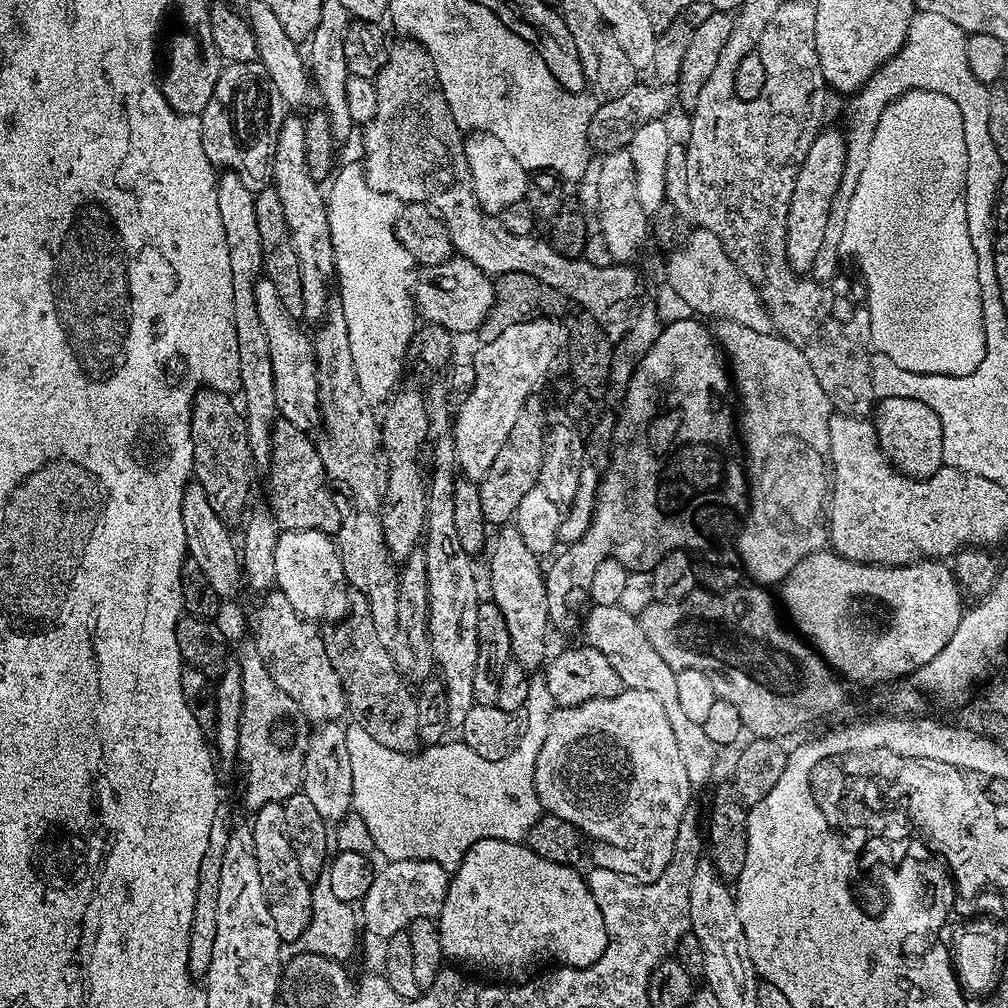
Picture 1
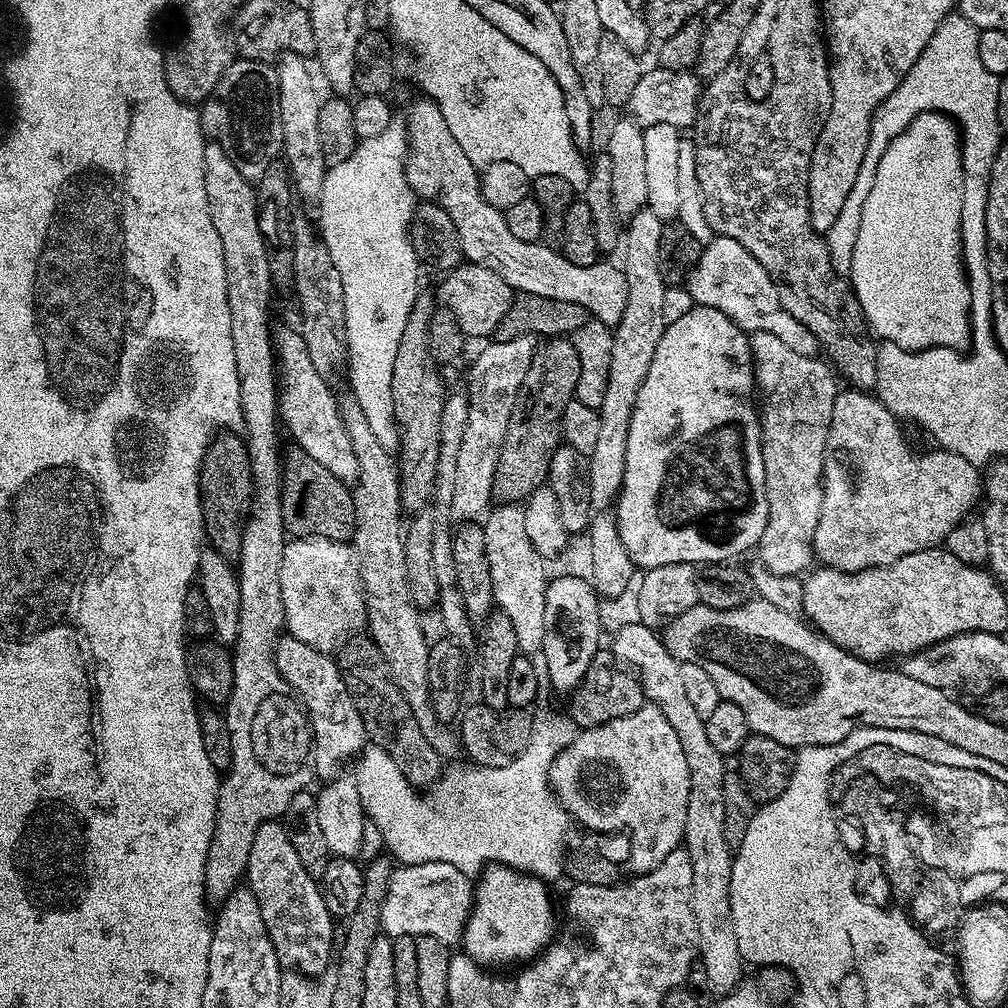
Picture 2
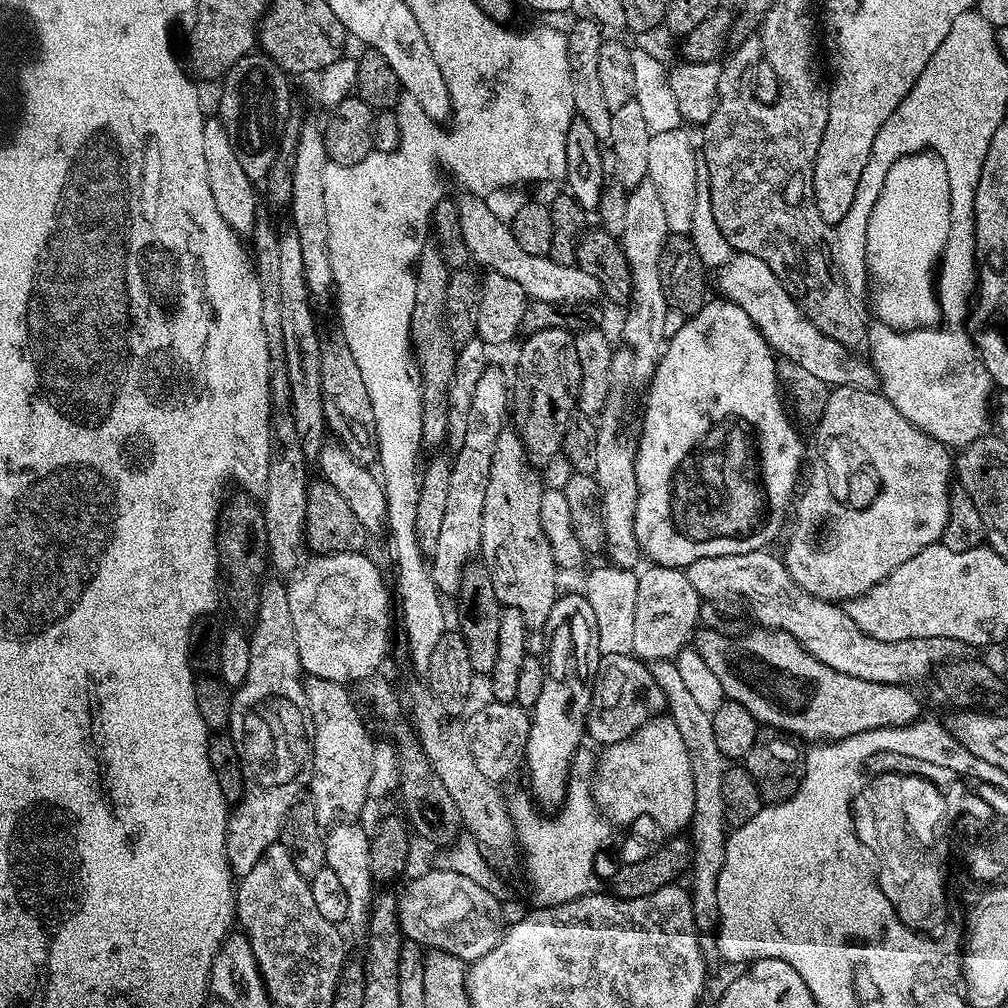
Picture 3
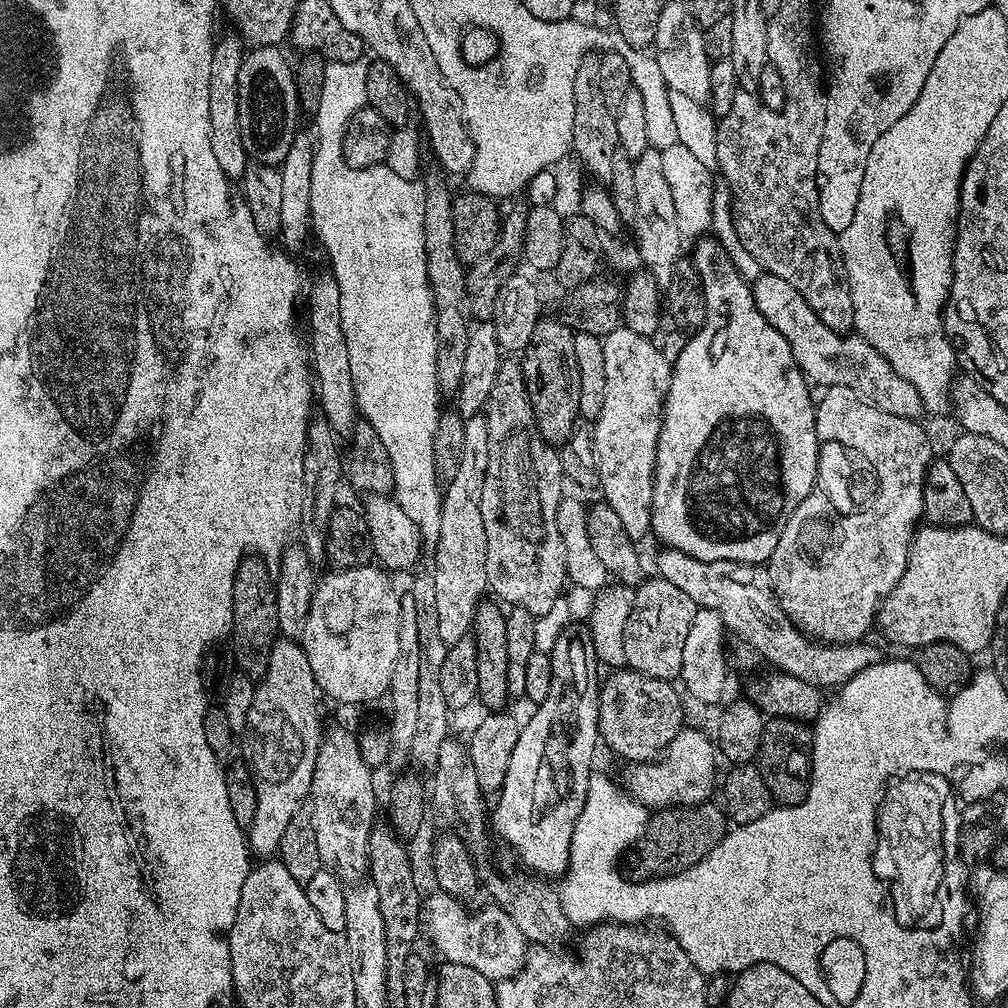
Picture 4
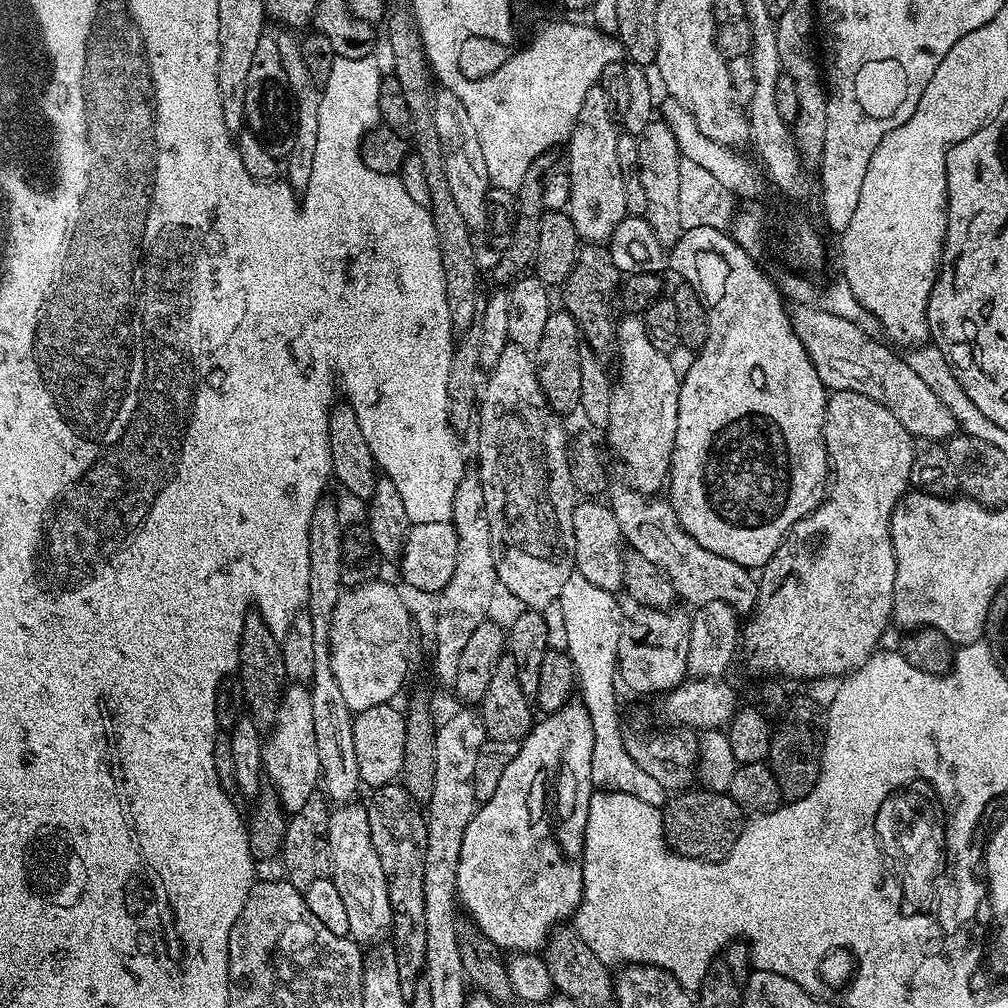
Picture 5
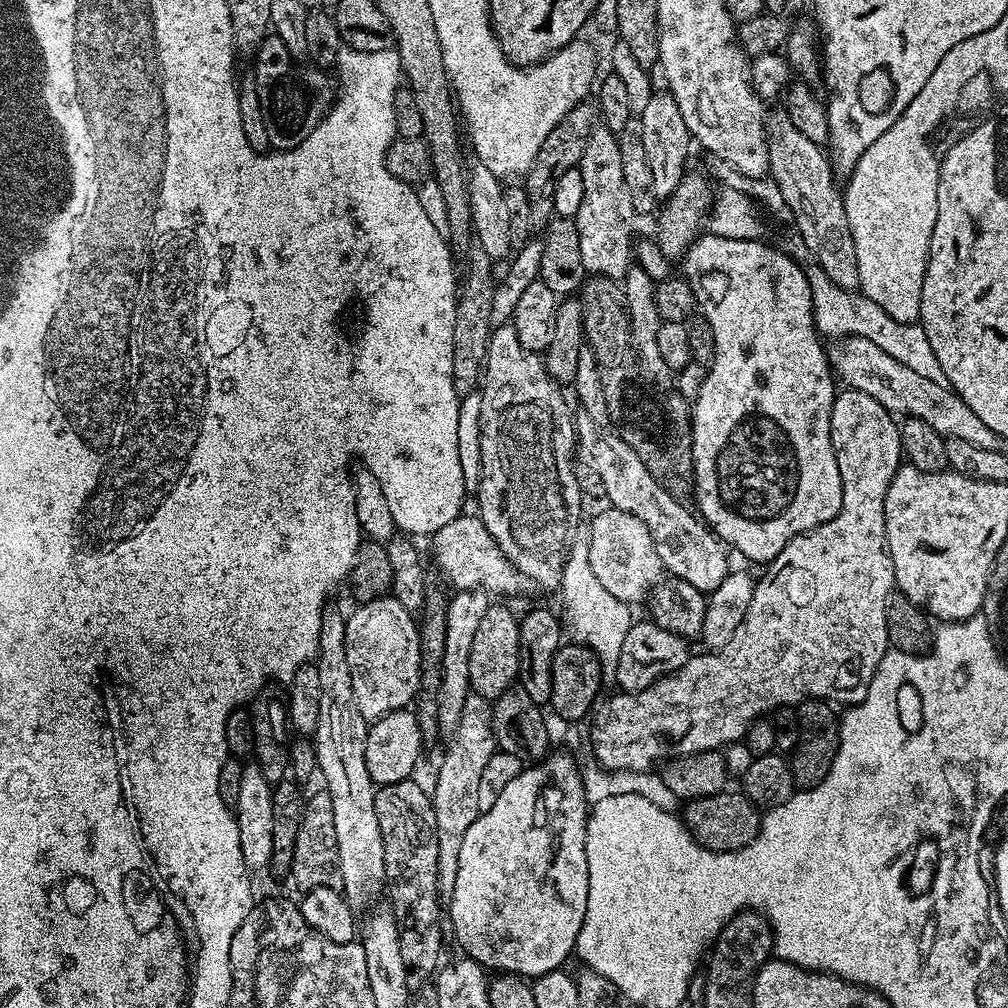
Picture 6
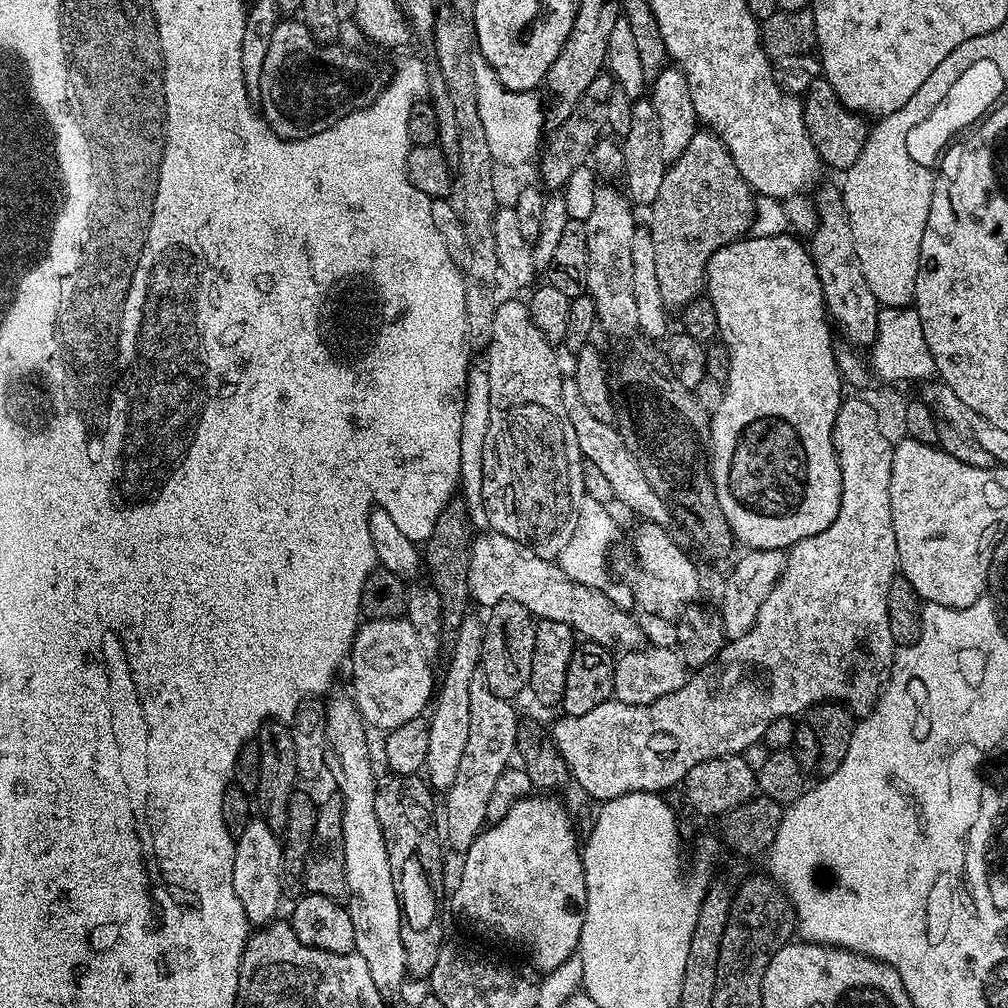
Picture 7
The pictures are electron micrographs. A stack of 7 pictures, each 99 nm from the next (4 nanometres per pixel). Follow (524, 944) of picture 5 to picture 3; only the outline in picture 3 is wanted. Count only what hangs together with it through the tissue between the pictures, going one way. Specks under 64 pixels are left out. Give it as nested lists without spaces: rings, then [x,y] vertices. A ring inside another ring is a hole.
[[[579,591],[569,596],[557,595],[546,632],[549,632],[546,675],[542,695],[530,712],[532,725],[524,754],[531,795],[541,805],[559,806],[568,795],[571,764],[577,759],[578,749],[586,736],[586,717],[592,707],[594,669],[598,664],[598,623],[586,596]]]

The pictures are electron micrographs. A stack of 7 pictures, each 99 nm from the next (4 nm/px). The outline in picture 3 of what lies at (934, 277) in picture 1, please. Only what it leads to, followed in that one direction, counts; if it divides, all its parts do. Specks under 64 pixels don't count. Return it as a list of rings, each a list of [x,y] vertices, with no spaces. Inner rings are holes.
[[[922,151],[911,152],[909,156],[898,158],[898,162],[894,162],[894,166],[890,166],[890,170],[886,174],[886,178],[882,182],[882,190],[878,194],[878,202],[874,202],[874,210],[870,210],[870,222],[866,226],[866,262],[868,263],[868,274],[871,283],[876,284],[876,293],[872,296],[872,308],[876,311],[876,316],[881,320],[885,329],[897,328],[900,332],[913,332],[919,328],[941,328],[942,330],[952,330],[953,324],[947,321],[944,313],[940,311],[940,298],[936,295],[936,280],[934,273],[938,268],[938,261],[944,254],[944,247],[948,241],[950,230],[950,178],[946,174],[946,166],[942,162],[942,158],[937,156],[935,152]]]

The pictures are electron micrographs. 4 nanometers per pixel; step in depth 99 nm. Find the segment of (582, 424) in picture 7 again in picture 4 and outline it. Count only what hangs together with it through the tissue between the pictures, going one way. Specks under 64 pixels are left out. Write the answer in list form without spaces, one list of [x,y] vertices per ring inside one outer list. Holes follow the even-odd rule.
[[[664,548],[656,556],[656,568],[659,579],[678,586],[697,606],[714,610],[722,618],[725,629],[738,639],[745,639],[754,646],[754,650],[761,656],[765,665],[773,669],[790,674],[802,682],[806,682],[821,690],[835,689],[850,678],[854,678],[862,670],[880,663],[882,653],[869,642],[855,644],[826,644],[809,638],[801,629],[792,623],[790,617],[782,610],[775,592],[772,591],[772,579],[768,576],[767,567],[758,564],[743,564],[733,560],[719,560],[718,562],[702,562],[698,558],[690,558],[690,554],[682,554],[673,548]]]

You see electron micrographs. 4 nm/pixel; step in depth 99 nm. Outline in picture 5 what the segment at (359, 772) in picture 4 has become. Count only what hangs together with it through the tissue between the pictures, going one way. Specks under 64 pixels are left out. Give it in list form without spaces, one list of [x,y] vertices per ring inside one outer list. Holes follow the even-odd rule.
[[[344,802],[328,813],[328,853],[332,871],[330,879],[338,886],[338,894],[346,905],[350,922],[348,936],[361,946],[372,944],[389,935],[392,926],[390,894],[386,874],[382,874],[382,862],[378,862],[378,850],[374,850],[370,838],[368,810],[363,803]]]

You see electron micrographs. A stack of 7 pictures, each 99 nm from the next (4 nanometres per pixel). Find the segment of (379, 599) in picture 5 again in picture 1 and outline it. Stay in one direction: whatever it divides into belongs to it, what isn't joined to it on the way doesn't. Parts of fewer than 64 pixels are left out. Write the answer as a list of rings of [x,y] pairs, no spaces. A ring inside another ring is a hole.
[[[318,530],[281,531],[277,535],[273,554],[275,587],[286,594],[290,606],[294,606],[300,616],[313,622],[328,622],[348,611],[349,601],[344,601],[344,571],[336,553],[336,544],[329,533]]]

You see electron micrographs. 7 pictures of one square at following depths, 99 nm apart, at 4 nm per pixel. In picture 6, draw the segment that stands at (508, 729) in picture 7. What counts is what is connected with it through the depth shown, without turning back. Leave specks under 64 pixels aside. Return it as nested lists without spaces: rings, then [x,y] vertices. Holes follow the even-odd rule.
[[[469,694],[462,706],[462,714],[458,717],[458,726],[447,737],[448,749],[440,760],[440,769],[436,772],[436,785],[430,788],[434,822],[438,834],[438,890],[441,897],[451,896],[454,890],[454,878],[458,878],[458,853],[462,851],[462,838],[466,838],[466,830],[470,830],[470,822],[480,815],[478,810],[478,782],[482,778],[482,769],[496,751],[496,739],[492,729],[492,705],[485,696]]]

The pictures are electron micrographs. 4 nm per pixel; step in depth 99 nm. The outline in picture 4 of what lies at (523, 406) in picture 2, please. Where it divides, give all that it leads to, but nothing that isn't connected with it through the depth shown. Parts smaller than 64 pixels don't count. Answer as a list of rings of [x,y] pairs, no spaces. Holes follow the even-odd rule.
[[[559,318],[541,319],[538,326],[534,326],[534,334],[530,337],[530,346],[522,353],[522,367],[524,369],[524,385],[530,398],[530,406],[534,410],[534,418],[538,422],[540,436],[547,444],[559,446],[566,443],[572,436],[572,429],[577,427],[580,416],[580,395],[582,385],[578,379],[578,362],[574,358],[574,338],[576,332],[569,328]]]

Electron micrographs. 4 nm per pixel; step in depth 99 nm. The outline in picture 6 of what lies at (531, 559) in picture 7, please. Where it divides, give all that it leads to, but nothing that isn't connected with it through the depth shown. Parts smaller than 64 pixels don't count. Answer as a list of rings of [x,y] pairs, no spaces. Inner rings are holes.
[[[462,514],[454,518],[454,522],[446,522],[442,530],[431,533],[432,560],[436,568],[453,584],[456,590],[480,590],[495,594],[497,597],[508,598],[515,592],[524,592],[530,588],[529,581],[524,575],[502,554],[498,542],[486,530],[486,526],[480,521],[479,515]]]

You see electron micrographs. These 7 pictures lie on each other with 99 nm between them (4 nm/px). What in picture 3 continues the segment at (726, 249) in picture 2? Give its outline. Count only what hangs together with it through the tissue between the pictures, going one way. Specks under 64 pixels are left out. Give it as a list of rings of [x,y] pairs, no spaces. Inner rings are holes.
[[[737,251],[718,269],[718,275],[719,295],[733,300],[738,306],[742,306],[742,310],[746,310],[750,322],[758,326],[762,338],[766,338],[773,352],[785,360],[794,361],[802,366],[802,370],[814,374],[814,378],[822,378],[822,382],[829,386],[854,386],[871,392],[877,391],[878,377],[875,367],[863,355],[857,354],[842,342],[826,338],[826,334],[822,334],[822,330],[818,330],[818,326],[814,326],[814,322],[810,322],[810,318],[802,314],[798,302],[794,302],[786,286],[782,286],[774,270],[770,270],[770,266],[762,262],[762,258]]]

